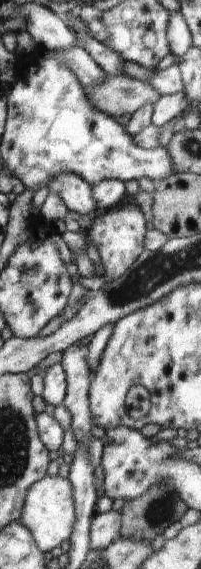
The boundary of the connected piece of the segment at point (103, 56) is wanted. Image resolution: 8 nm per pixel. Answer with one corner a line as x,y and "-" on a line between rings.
74,30
75,37
77,38
76,43
82,48
85,48
87,53
93,58
93,61
100,65
100,68
105,74
124,74
122,67
125,61
122,57
111,51
108,47
105,47
103,43
97,41
91,34
84,32
83,30

